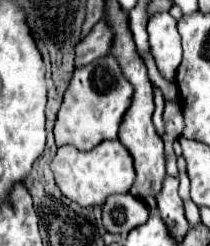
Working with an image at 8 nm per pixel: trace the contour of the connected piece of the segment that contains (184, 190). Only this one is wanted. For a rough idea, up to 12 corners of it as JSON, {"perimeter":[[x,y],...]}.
{"perimeter":[[183,156],[177,158],[180,179],[179,195],[190,199],[190,180]]}

